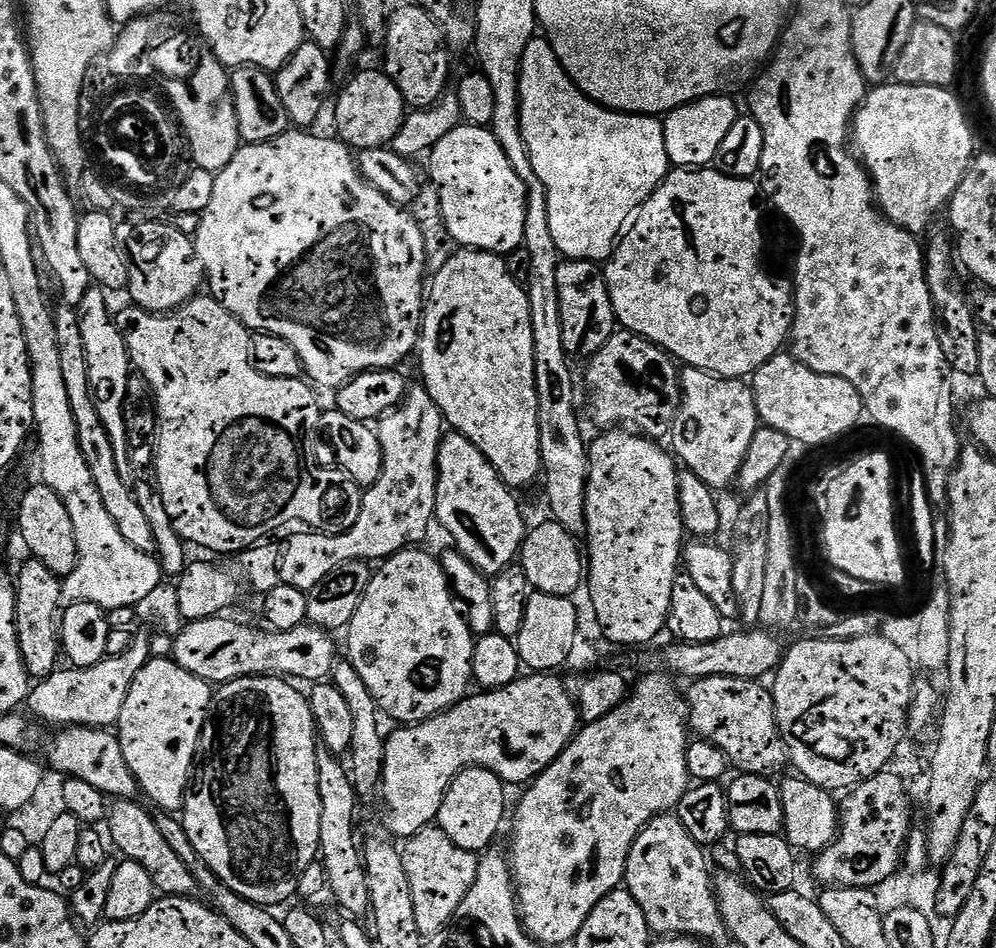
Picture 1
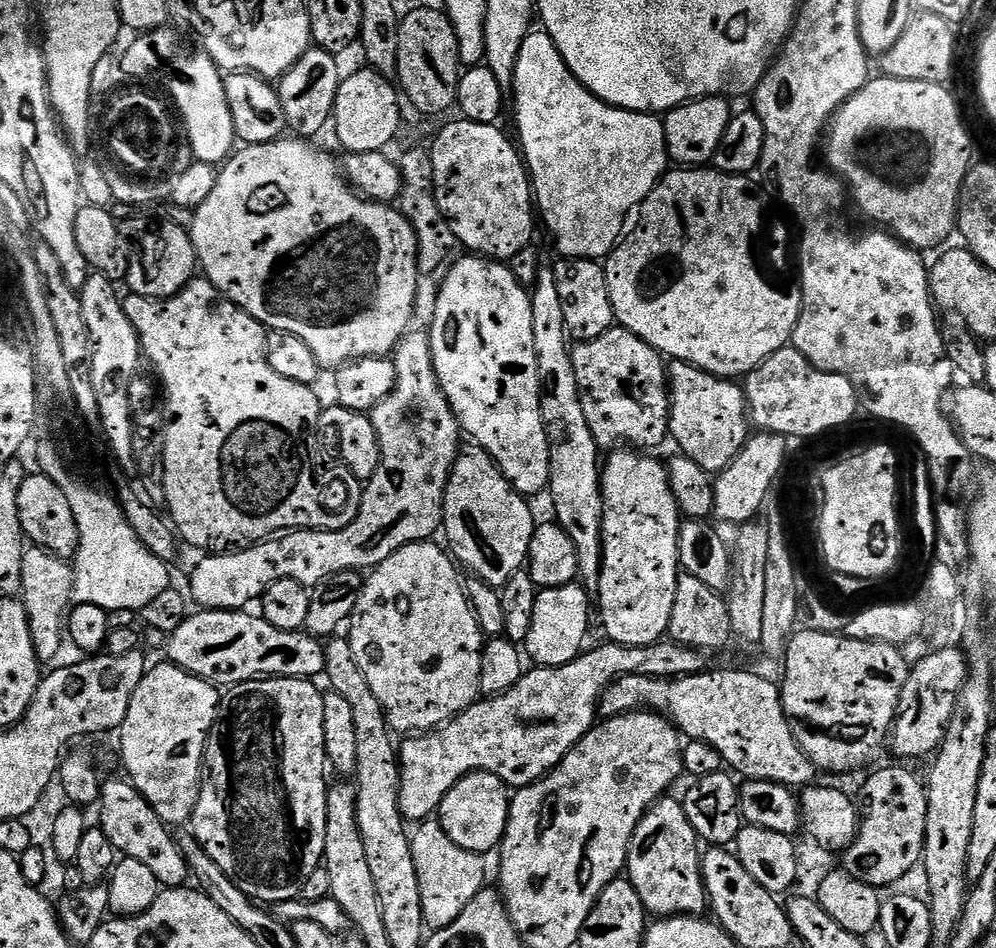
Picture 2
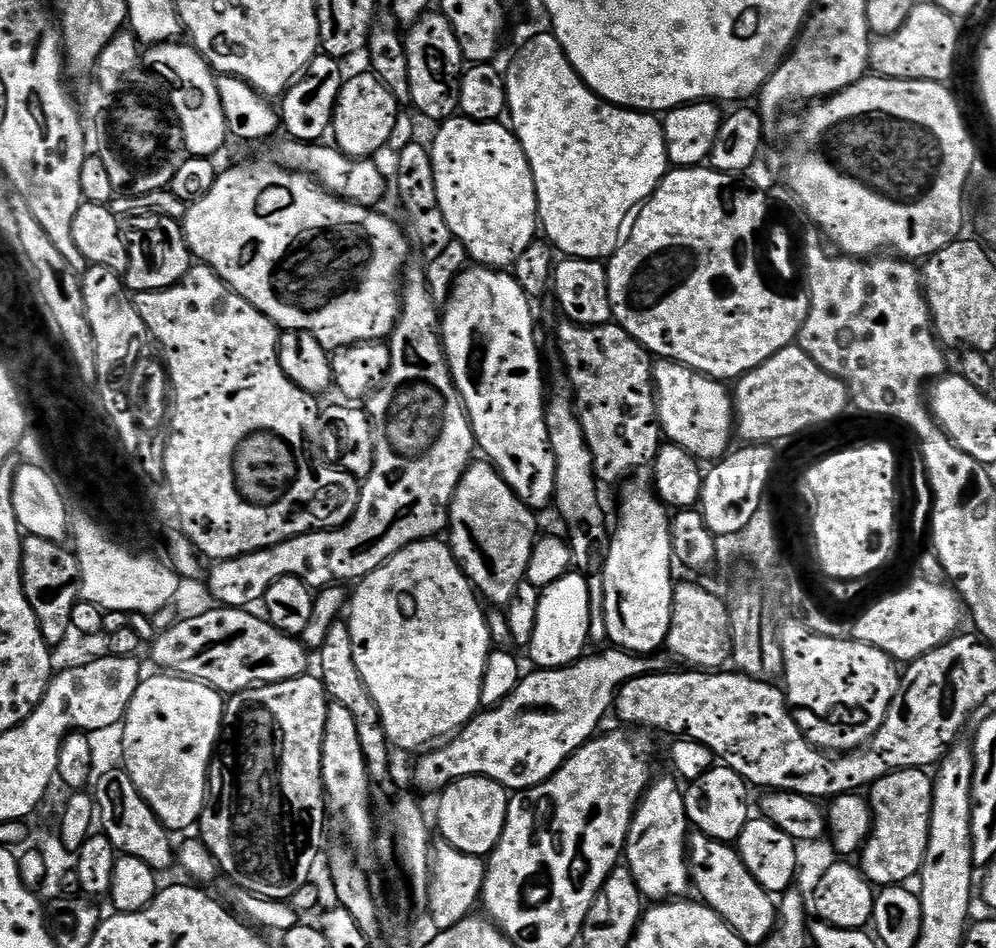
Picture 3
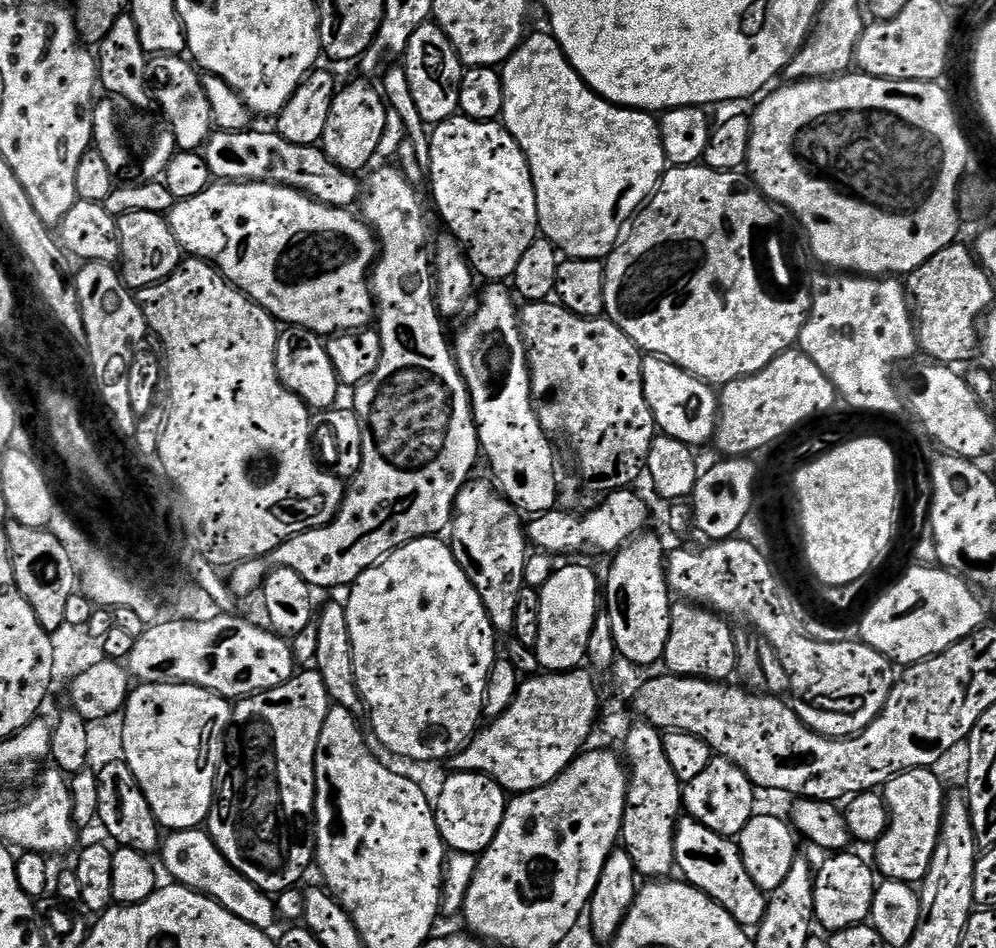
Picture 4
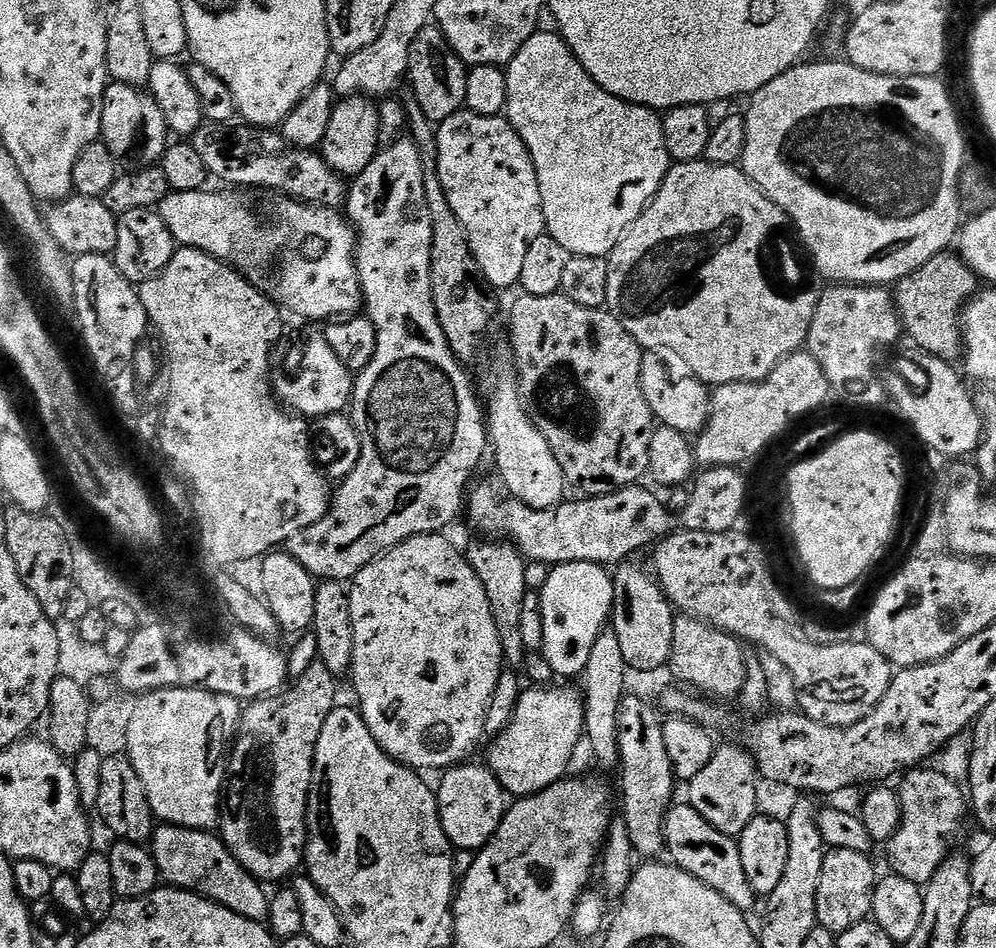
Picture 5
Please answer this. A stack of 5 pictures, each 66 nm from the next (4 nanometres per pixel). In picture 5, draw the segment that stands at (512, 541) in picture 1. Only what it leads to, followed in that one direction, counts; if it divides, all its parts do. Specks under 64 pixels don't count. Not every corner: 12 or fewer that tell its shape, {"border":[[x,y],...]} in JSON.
{"border":[[481,539],[466,559],[486,590],[507,667],[519,669],[525,559]]}

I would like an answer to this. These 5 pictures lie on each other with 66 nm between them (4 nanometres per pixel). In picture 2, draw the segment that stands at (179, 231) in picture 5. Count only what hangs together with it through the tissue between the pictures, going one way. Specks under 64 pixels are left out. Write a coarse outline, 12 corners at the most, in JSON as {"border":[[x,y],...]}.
{"border":[[304,138],[195,209],[203,275],[321,369],[413,327],[415,230]]}

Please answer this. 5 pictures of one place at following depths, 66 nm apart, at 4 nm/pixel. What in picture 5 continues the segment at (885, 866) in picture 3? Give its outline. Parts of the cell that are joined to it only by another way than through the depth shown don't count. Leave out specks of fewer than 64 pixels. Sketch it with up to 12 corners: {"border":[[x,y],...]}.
{"border":[[917,766],[898,787],[891,871],[938,874],[970,808],[946,773]]}

